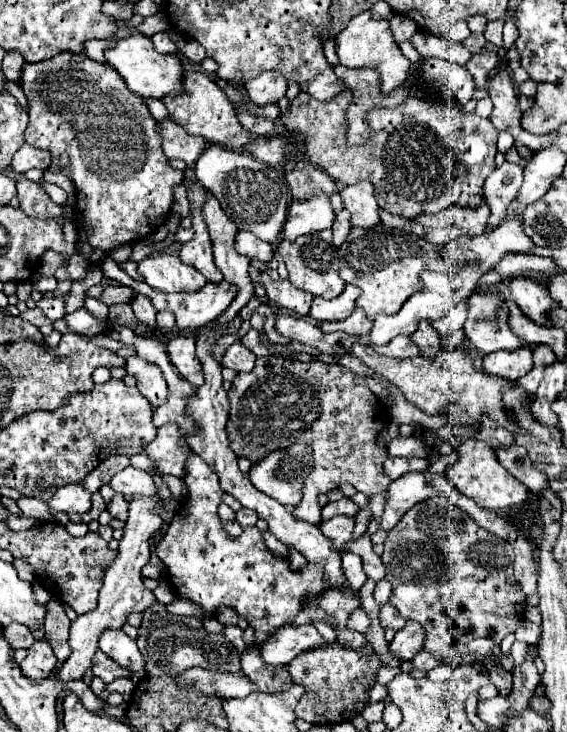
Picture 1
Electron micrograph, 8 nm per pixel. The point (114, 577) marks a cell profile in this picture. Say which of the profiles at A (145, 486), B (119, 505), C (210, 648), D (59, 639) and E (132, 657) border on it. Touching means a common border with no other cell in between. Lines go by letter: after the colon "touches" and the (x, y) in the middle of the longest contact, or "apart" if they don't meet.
A: touches (143, 495)
B: touches (127, 511)
C: touches (149, 606)
D: touches (68, 644)
E: touches (102, 632)

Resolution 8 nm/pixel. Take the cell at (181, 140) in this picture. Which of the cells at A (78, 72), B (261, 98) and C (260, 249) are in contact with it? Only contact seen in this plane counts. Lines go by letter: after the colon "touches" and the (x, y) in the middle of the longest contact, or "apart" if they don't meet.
A: touches (159, 141)
B: apart
C: apart

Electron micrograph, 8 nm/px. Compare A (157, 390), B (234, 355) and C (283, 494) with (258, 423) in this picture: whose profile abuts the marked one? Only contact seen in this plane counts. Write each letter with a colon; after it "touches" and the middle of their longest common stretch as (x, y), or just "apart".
A: apart
B: touches (249, 370)
C: touches (309, 472)

